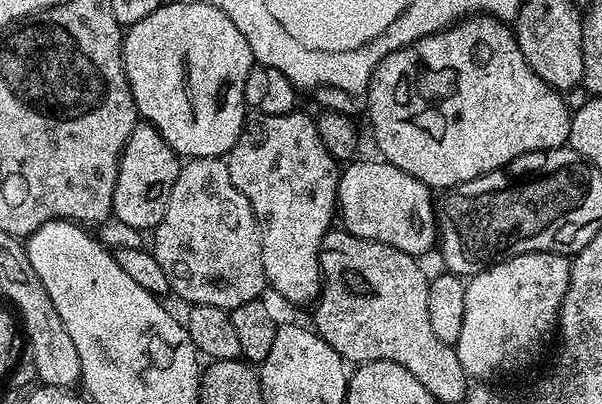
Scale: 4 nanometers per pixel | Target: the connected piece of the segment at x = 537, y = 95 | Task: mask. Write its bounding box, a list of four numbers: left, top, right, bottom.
[364,16,572,192]

